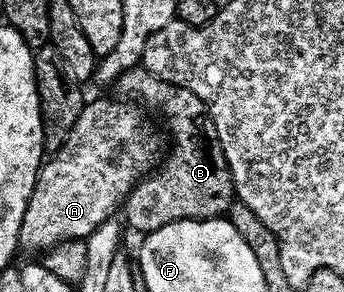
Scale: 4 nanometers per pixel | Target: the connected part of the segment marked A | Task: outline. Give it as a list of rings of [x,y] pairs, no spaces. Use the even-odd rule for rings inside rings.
[[[114,100],[89,101],[76,118],[72,134],[64,138],[64,146],[39,168],[20,222],[18,246],[23,253],[42,254],[66,240],[90,236],[100,222],[111,219],[125,205],[126,195],[159,163],[162,144],[153,126],[142,120],[143,109]]]

